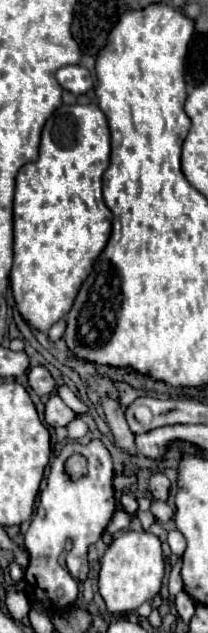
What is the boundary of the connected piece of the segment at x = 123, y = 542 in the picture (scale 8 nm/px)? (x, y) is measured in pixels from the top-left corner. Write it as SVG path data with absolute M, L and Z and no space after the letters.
M127 531L113 539L113 543L109 545L109 549L101 559L99 593L111 613L115 615L131 613L141 603L151 601L159 593L163 585L163 575L165 575L165 559L161 541L153 533Z

